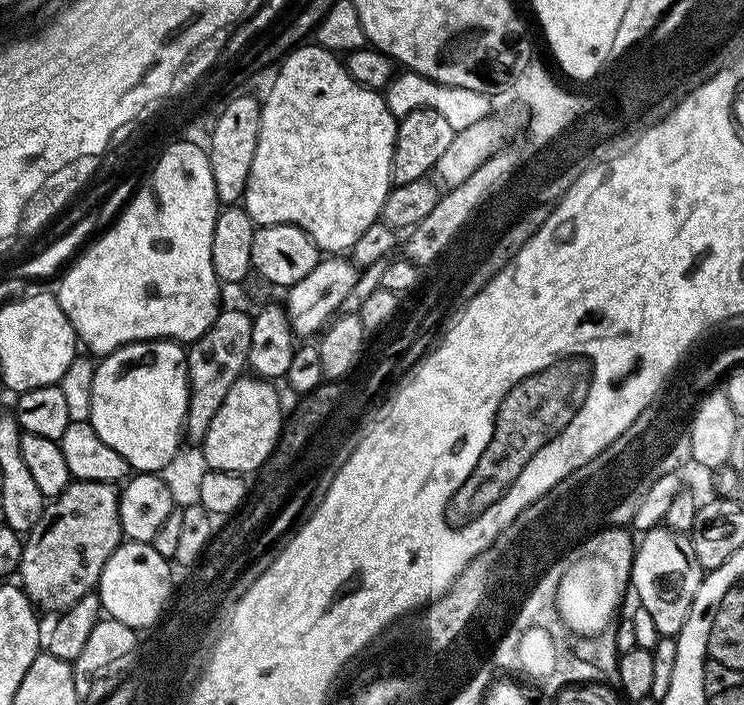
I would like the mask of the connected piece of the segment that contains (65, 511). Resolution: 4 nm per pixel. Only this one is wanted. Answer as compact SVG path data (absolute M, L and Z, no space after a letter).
M73 480L62 494L45 503L42 518L38 518L31 532L23 537L24 549L18 573L25 594L41 613L64 612L99 585L110 554L114 554L124 536L119 505L116 484L89 480Z

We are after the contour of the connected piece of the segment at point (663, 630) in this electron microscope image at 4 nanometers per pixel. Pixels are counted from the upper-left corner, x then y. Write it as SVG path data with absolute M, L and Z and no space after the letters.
M657 526L643 533L635 545L636 556L630 575L630 583L636 591L639 607L650 614L654 626L661 636L677 637L690 614L690 606L694 602L694 594L698 594L698 586L704 580L706 572L700 567L694 555L694 546L687 535L675 532L672 528Z

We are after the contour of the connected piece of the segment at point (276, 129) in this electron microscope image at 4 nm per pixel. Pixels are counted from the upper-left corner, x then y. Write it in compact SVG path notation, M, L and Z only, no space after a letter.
M304 42L293 48L279 63L281 69L278 78L275 79L274 90L270 90L270 96L266 97L260 105L258 146L254 150L254 162L250 166L250 178L246 182L242 206L247 210L252 223L257 226L293 224L301 228L313 240L321 253L347 253L354 246L354 242L358 242L358 238L362 238L362 233L365 230L370 230L370 226L380 220L380 211L384 209L388 193L394 187L392 183L392 155L396 145L398 120L392 116L387 108L385 97L377 89L362 86L358 82L354 82L354 78L350 78L347 67L335 51L321 48L315 42Z

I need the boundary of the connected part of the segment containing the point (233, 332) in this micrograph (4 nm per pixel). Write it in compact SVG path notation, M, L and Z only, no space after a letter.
M225 307L214 318L210 330L187 345L188 357L188 413L184 419L184 432L196 442L206 438L206 430L210 430L210 422L214 422L214 414L222 406L230 386L239 376L245 375L250 354L250 338L252 337L252 316L240 308Z

